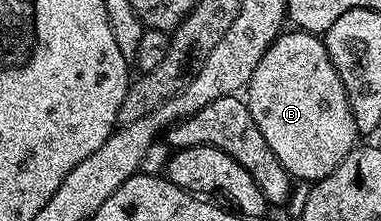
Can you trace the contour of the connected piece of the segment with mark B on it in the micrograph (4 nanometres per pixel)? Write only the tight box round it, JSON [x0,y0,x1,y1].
[247,30,359,182]

